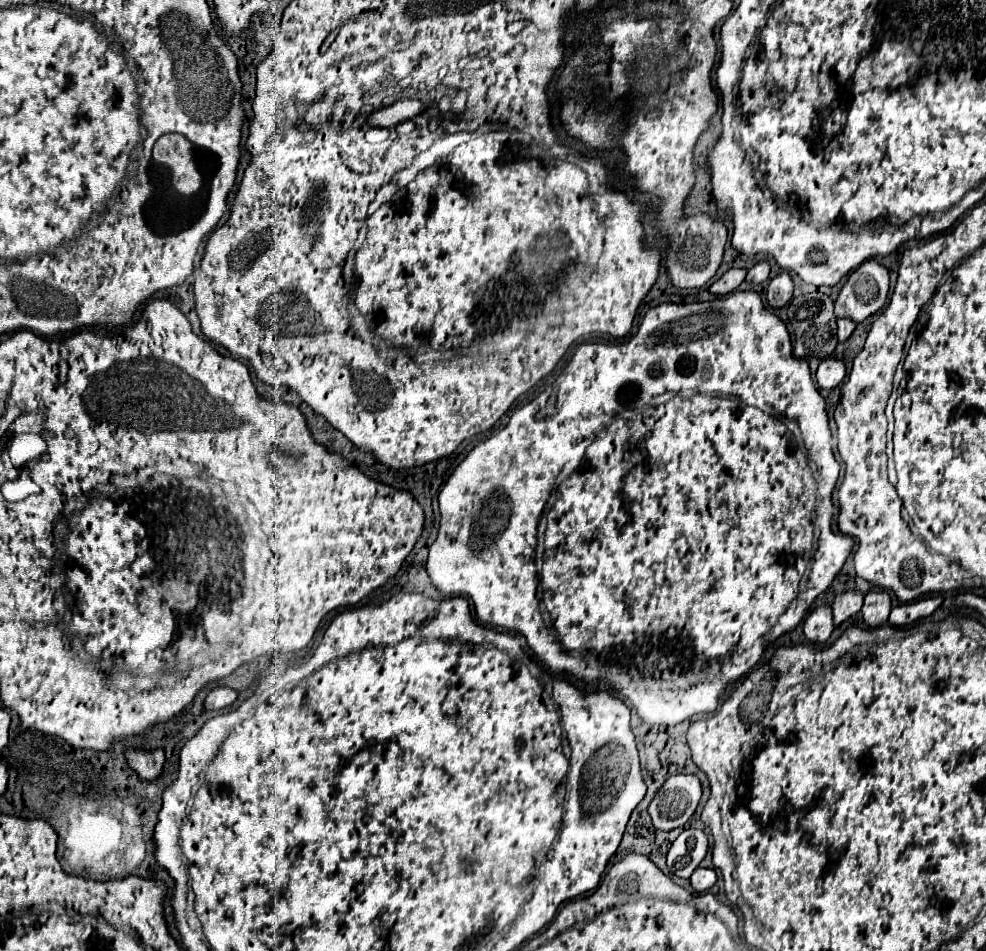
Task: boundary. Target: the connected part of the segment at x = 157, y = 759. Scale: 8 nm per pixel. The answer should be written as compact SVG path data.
M129 748L129 750L125 750L125 760L139 774L141 780L153 780L161 774L165 754L163 754L163 750L145 752L145 750Z

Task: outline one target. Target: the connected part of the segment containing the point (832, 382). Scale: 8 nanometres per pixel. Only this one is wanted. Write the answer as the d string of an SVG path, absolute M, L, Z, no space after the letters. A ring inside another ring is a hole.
M833 358L823 360L819 364L819 368L817 368L815 378L817 378L819 388L831 390L831 388L835 388L835 386L839 386L843 382L843 378L845 378L845 366L843 366L841 360L833 360Z

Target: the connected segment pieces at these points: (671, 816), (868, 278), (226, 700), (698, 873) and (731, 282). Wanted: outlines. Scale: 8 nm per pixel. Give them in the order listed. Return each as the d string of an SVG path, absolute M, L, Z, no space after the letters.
M675 774L665 780L649 802L649 816L655 830L669 832L683 826L701 800L701 782L691 774Z
M863 262L855 268L835 300L835 316L863 322L883 308L890 289L889 270L875 262Z
M213 688L207 694L203 706L205 706L205 710L221 710L221 708L227 708L229 704L233 704L235 698L237 698L237 692L231 688Z
M697 868L691 878L689 878L691 886L695 892L707 892L715 882L717 882L717 876L713 870L707 870L707 868Z
M735 268L735 270L727 270L719 280L715 280L709 286L709 292L715 296L727 296L731 294L743 280L745 280L745 270L743 268Z

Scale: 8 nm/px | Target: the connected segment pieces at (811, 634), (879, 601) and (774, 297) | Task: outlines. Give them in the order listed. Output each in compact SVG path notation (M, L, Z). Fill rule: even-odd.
M817 606L803 620L803 634L811 642L827 642L833 632L831 606Z
M877 590L867 592L861 612L863 612L865 624L871 626L871 628L887 624L887 618L889 618L889 612L891 612L889 592L877 592Z
M789 272L777 274L767 288L767 302L771 308L783 308L793 296L793 280Z

